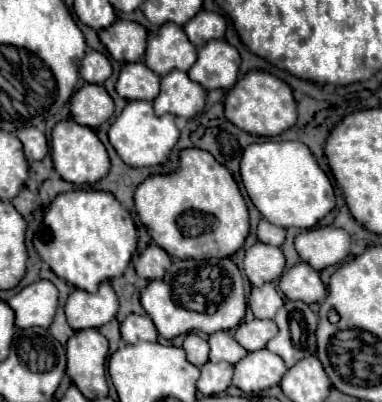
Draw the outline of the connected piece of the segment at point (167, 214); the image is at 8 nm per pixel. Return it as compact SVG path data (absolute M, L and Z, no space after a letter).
M184 148L178 168L168 174L150 174L134 194L136 212L152 240L174 258L226 258L236 254L250 230L248 208L226 166L208 150Z

